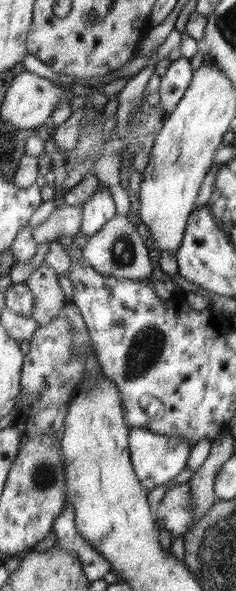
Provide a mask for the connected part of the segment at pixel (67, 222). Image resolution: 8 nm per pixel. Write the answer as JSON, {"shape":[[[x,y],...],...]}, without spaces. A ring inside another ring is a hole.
{"shape":[[[68,203],[65,208],[55,210],[45,222],[33,229],[37,245],[57,240],[59,236],[75,238],[81,230],[81,205]]]}

